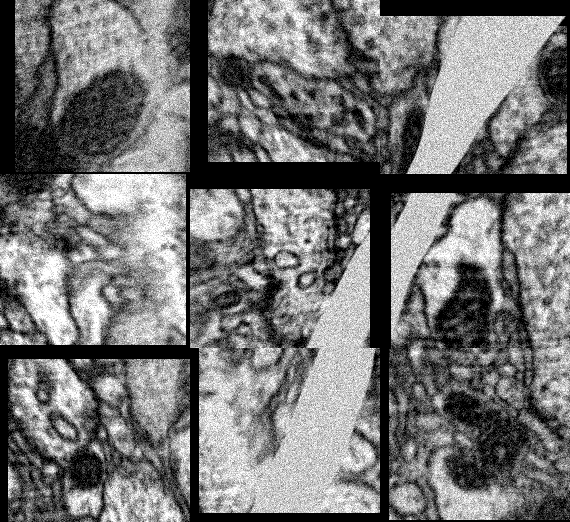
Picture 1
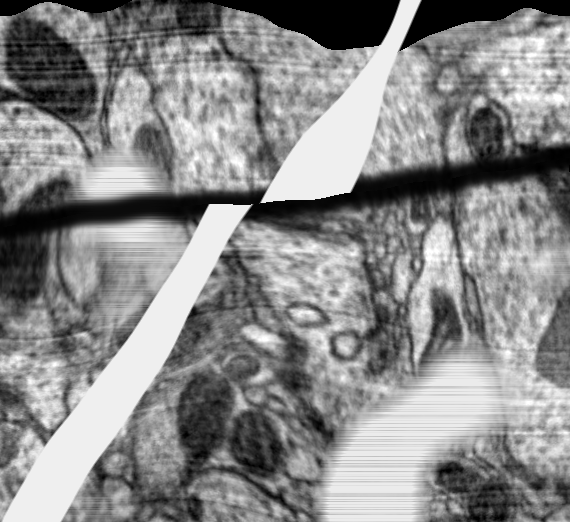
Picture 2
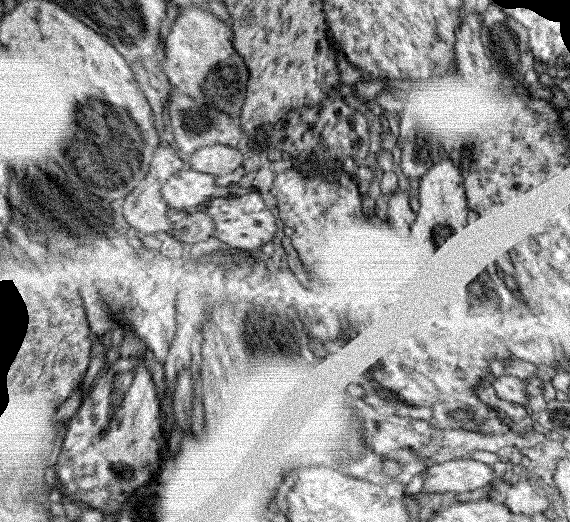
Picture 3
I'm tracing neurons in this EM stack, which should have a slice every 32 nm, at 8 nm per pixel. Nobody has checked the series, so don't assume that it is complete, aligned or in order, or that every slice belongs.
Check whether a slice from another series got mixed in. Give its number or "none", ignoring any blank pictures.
none

